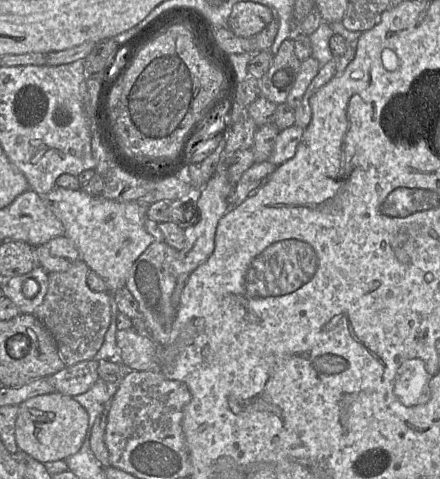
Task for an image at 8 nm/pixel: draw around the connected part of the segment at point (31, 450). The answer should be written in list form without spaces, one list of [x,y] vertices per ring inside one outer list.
[[[58,392],[39,395],[19,405],[15,439],[20,451],[41,463],[66,460],[81,448],[88,429],[89,415],[73,397]]]

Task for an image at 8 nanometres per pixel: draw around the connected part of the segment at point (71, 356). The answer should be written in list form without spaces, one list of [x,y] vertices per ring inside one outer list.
[[[78,260],[65,272],[49,273],[46,296],[33,314],[53,336],[60,358],[67,367],[94,358],[103,344],[111,321],[111,293],[95,292],[89,288],[87,276],[90,271],[83,260]]]

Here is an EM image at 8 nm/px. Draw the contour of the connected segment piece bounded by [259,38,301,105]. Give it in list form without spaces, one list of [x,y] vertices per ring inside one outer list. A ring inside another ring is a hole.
[[[288,38],[274,55],[269,70],[259,79],[260,95],[276,105],[285,103],[300,66],[301,61],[294,50],[294,40]]]

